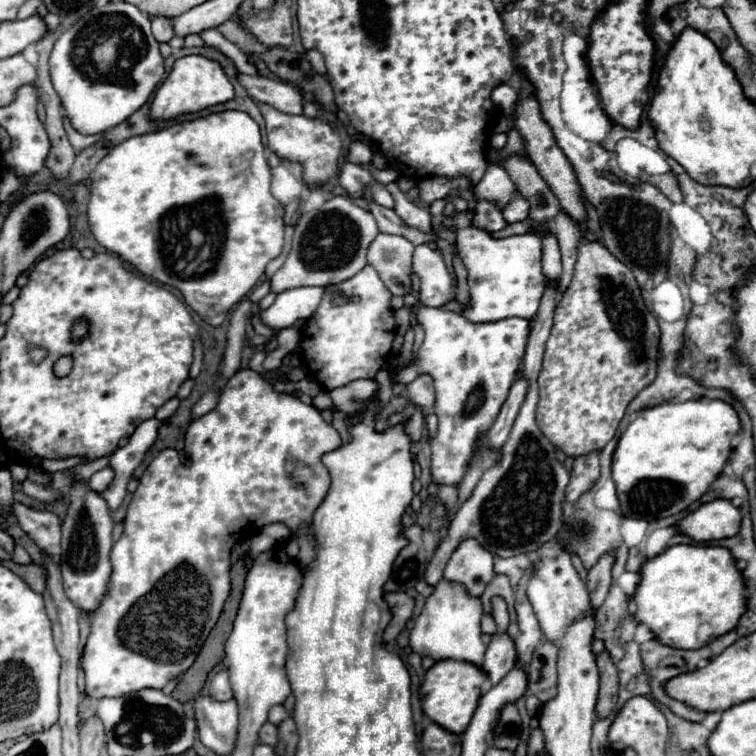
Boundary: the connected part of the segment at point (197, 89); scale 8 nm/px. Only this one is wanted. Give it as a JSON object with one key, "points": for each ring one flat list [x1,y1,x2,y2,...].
{"points":[[190,54,190,56,182,56,174,62,170,74,156,90,156,96,154,96,154,102,150,108,150,116,160,118,160,120,170,120,180,114,200,112,208,106,222,104,232,98,234,98,234,86,230,82,230,78,226,76,224,68,218,62,214,62,202,54]]}

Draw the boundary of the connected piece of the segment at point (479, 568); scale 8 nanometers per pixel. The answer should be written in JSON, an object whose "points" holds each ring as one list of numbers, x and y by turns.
{"points":[[462,542,444,570,444,580,464,584,470,596,482,596,492,578,492,554,478,542]]}

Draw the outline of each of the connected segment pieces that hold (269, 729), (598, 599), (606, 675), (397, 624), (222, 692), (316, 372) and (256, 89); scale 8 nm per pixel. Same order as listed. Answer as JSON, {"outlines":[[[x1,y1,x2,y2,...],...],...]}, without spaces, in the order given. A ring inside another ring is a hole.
{"outlines":[[[266,722,262,728,260,728,260,734,258,734,260,742,262,744,268,744,268,746,276,746,278,744,278,728,270,722]],[[614,550,606,552,596,566,592,566,588,570,588,580,586,580,586,588,590,592,590,602,592,602,592,608,600,608,608,590,610,590,610,582,612,582,612,566,614,566,614,560,616,560,616,554]],[[604,650,598,656,598,668,600,668,600,696,598,696,596,712,600,718,604,718,612,712,618,700,618,670,608,650]],[[388,592,386,602,390,604,392,614,394,614,394,618,390,620,390,624,384,632,384,642,388,644,388,642,394,642,398,638,398,634,406,628,406,622,412,618,416,600,412,596,408,596,406,592]],[[220,670,218,674,214,674,214,678,210,680,210,696,216,700,230,700,234,696,228,670]],[[365,266,352,278,332,286,336,288,324,294,316,316,312,314,308,318,304,328,306,332,300,340,302,362,310,364,310,374,314,376,314,380,320,382,324,390,334,390,360,378,376,378,378,368,386,364,386,356,396,336,396,314,392,308,392,294,388,292,372,266],[338,290,348,297,358,297,358,302,334,306,332,296]],[[240,74,240,82,254,100,270,104,280,112,302,114,304,110,304,98,294,84,264,76,244,76,244,74]]]}

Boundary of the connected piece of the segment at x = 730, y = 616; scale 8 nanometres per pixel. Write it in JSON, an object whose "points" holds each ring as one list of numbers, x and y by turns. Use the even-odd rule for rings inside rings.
{"points":[[706,544,670,546,662,554,646,560,640,568,640,576,642,580,634,594,636,618,638,622,646,624,662,644,668,644,672,648,696,650,702,648,704,644,710,644,712,640,716,640,716,636,724,636,724,632,732,632,748,608,742,594,744,576,740,576,736,560,732,560,732,552,728,552,728,548,722,546,706,546],[704,626,710,628,710,634,706,634]]}

